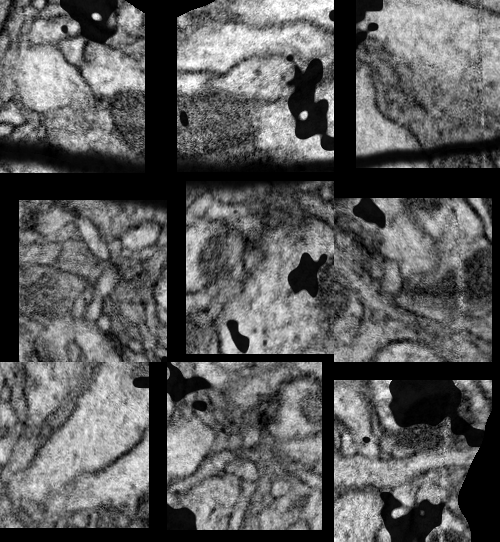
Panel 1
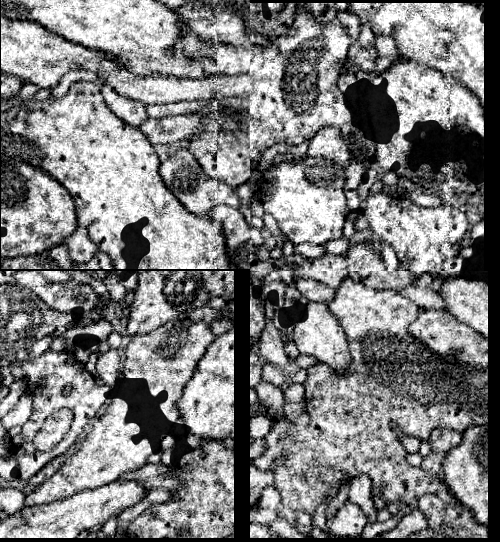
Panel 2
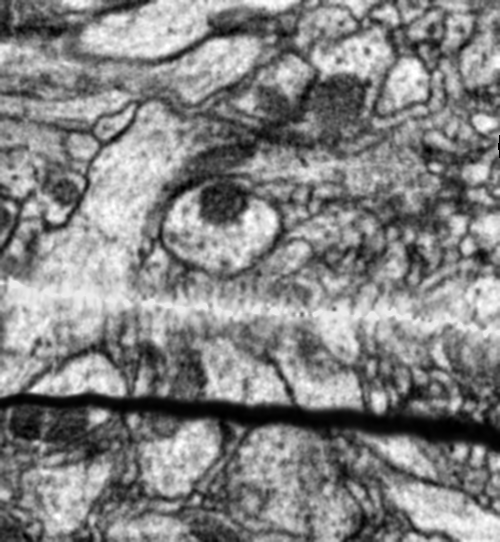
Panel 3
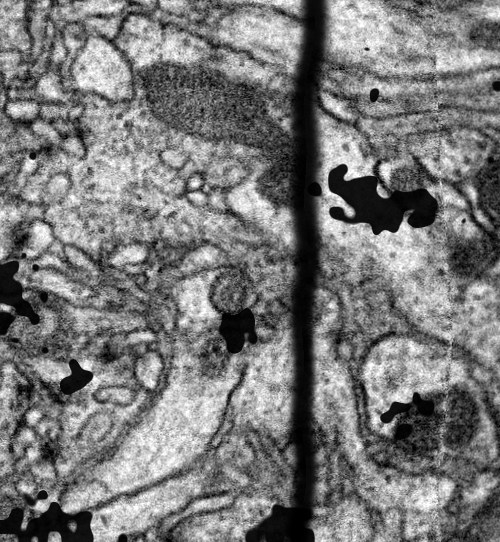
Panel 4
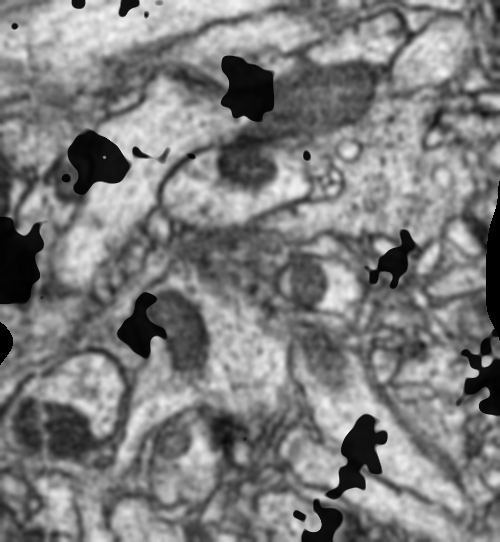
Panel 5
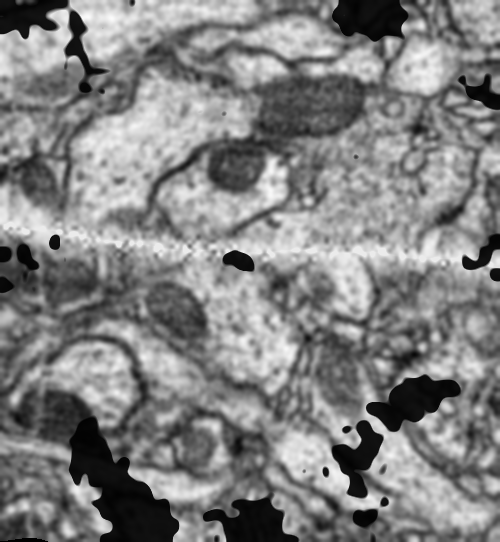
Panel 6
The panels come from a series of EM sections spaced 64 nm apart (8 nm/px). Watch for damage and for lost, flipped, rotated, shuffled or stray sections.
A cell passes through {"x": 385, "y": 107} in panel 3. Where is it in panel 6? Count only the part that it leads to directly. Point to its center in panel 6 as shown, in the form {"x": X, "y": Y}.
{"x": 425, "y": 67}

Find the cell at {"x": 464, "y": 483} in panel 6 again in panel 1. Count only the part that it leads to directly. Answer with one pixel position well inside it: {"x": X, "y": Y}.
{"x": 21, "y": 454}

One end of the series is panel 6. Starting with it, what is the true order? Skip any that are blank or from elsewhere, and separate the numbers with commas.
6, 1, 5, 4, 2, 3

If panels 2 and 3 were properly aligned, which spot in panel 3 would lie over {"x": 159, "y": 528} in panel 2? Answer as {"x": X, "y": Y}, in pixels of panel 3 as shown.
{"x": 330, "y": 508}

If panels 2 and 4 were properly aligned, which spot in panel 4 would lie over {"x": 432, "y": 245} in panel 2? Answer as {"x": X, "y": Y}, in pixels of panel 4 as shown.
{"x": 419, "y": 512}

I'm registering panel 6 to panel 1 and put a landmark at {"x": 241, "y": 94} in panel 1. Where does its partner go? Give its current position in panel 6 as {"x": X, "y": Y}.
{"x": 272, "y": 84}

